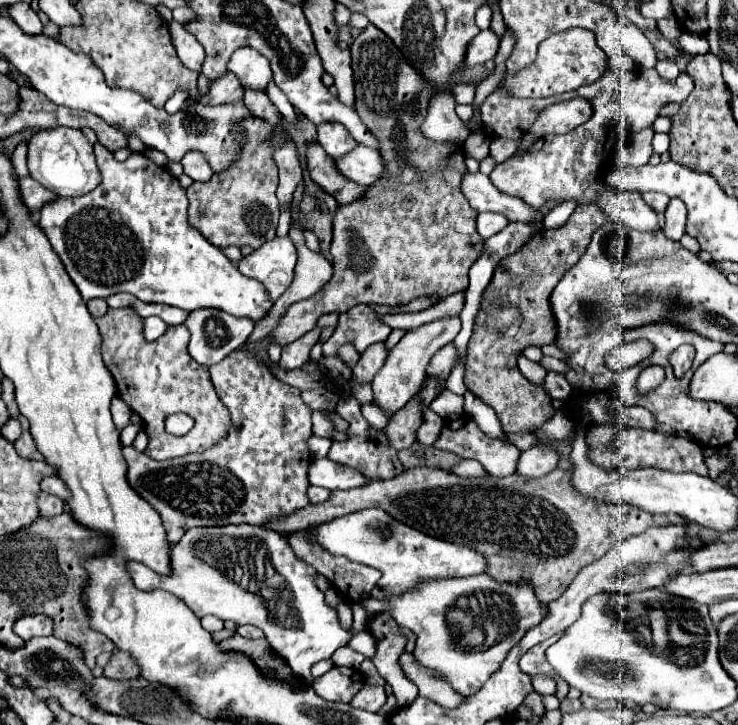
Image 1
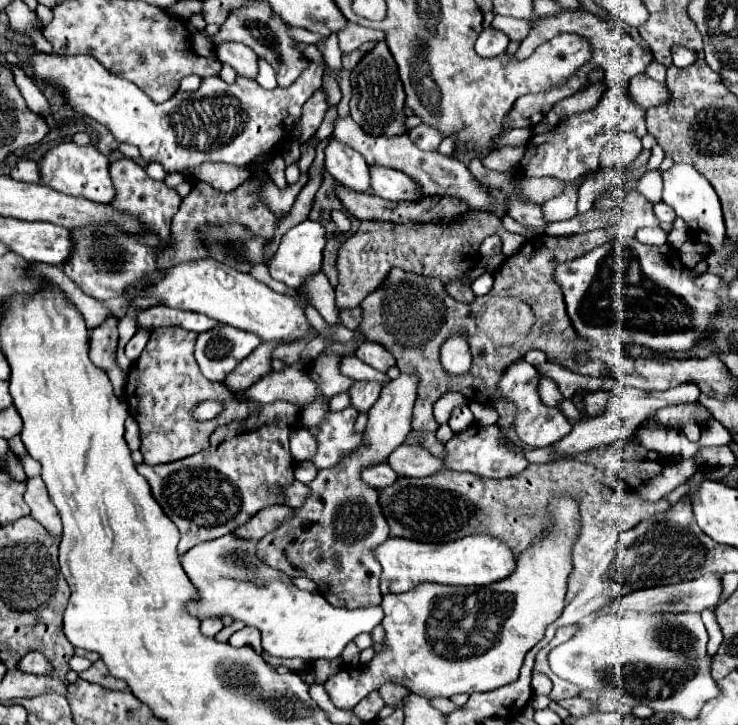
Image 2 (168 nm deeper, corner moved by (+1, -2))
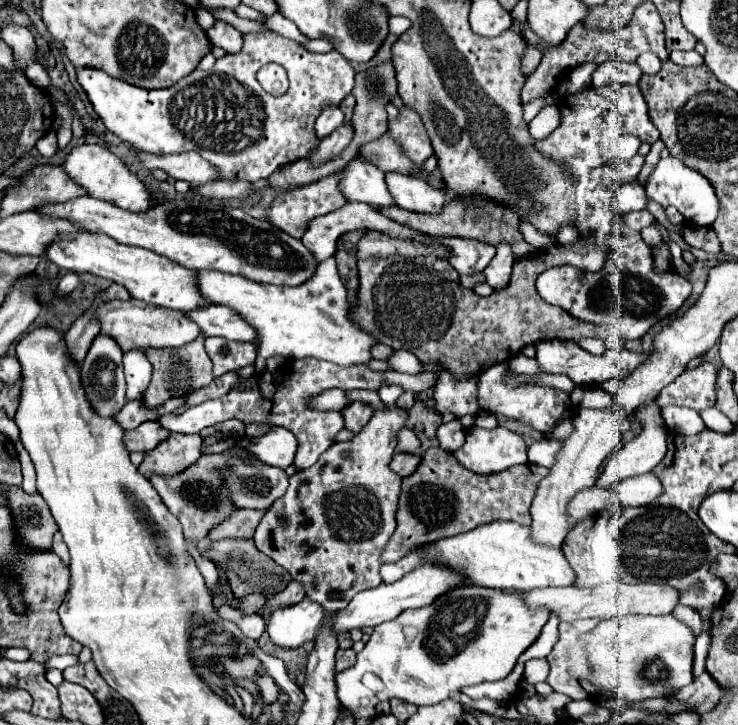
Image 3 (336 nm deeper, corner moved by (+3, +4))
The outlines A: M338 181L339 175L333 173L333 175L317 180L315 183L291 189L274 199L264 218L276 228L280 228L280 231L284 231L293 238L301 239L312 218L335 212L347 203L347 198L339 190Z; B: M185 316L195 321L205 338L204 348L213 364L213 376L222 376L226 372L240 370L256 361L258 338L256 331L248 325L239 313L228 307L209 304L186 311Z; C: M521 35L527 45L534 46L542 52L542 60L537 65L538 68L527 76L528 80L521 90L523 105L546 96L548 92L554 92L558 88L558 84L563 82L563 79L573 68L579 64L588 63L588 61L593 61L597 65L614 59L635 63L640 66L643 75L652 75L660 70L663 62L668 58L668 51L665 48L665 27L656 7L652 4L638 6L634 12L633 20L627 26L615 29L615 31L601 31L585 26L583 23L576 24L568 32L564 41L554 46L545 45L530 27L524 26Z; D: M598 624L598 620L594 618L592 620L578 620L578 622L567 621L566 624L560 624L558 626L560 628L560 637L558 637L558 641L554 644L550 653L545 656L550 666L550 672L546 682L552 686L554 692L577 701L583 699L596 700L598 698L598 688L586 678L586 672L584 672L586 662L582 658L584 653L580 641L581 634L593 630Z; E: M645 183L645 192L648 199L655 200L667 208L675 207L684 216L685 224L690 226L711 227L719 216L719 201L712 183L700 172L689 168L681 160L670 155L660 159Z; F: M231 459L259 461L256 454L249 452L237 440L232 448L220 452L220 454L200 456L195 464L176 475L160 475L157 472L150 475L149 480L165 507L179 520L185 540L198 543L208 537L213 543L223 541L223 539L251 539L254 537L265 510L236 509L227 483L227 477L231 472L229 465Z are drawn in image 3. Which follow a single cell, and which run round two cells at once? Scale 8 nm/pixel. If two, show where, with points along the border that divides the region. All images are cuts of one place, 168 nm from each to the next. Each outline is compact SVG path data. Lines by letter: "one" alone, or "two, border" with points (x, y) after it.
A: one
B: two, border (207, 337), (216, 335), (239, 342), (252, 342), (256, 345)
C: two, border (635, 62), (647, 51), (655, 53), (662, 62)
D: one
E: one
F: two, border (237, 509), (218, 523), (207, 534), (208, 536)

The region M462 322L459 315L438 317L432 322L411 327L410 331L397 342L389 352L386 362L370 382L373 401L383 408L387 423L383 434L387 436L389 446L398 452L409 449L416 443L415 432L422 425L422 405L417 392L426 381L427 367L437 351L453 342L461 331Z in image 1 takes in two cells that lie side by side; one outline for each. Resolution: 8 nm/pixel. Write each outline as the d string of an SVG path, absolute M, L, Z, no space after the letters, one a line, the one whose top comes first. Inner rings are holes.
M459 315L438 317L432 322L411 327L410 331L397 342L389 352L386 362L379 372L375 373L370 382L373 392L373 401L383 408L387 417L394 415L405 407L417 395L421 385L426 381L427 367L437 351L453 342L461 331L462 322Z
M414 396L404 408L387 418L383 434L387 436L391 448L401 453L416 443L415 432L422 425L421 412L420 398Z

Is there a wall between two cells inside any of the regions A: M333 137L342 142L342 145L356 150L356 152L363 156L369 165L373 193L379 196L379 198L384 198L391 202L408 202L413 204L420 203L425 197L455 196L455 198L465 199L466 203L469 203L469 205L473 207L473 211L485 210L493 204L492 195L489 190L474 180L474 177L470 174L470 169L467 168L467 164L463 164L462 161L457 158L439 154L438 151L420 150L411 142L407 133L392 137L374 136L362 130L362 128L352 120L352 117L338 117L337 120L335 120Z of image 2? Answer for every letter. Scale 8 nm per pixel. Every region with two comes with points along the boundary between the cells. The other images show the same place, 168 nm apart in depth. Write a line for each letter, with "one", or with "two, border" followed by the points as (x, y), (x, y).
A: two, border (369, 166), (381, 165), (402, 171), (419, 187), (425, 196)

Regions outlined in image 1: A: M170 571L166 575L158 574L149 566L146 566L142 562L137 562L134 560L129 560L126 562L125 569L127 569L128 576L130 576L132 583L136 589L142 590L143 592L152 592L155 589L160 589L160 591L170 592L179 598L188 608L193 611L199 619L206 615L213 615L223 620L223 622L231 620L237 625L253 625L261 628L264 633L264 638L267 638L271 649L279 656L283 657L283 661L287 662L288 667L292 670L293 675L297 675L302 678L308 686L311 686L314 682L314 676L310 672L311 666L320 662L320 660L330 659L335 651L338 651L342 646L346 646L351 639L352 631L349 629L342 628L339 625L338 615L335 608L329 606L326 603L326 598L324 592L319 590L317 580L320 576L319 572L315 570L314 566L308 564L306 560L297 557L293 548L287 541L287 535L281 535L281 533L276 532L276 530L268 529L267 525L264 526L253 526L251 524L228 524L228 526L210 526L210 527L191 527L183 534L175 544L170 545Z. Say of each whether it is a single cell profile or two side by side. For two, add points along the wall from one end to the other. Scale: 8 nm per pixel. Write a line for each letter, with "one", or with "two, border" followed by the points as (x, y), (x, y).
A: one

